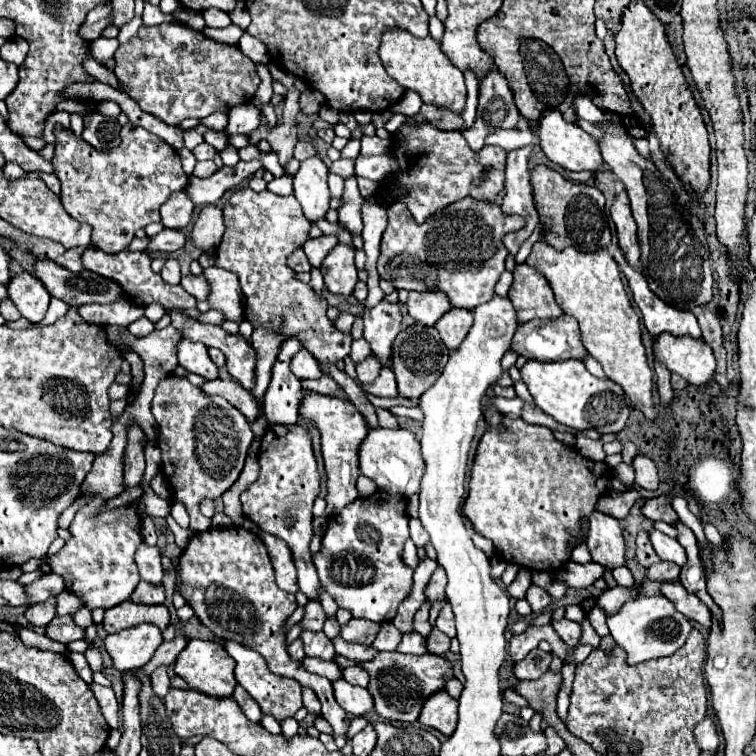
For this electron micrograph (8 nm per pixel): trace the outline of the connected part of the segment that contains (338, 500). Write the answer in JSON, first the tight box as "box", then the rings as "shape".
{"box":[299,390,367,516],"shape":[[[305,390],[305,396],[301,398],[299,416],[307,424],[313,424],[321,434],[321,454],[323,454],[325,472],[327,472],[327,496],[325,496],[327,508],[325,508],[325,514],[335,516],[357,498],[357,488],[355,488],[355,480],[359,476],[357,448],[359,448],[359,442],[367,436],[367,424],[349,400],[345,400],[341,396],[333,396],[333,398],[323,396],[323,394],[317,394],[311,390]]]}

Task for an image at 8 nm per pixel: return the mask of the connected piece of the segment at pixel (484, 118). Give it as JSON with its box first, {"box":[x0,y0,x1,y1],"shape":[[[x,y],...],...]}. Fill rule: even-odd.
{"box":[463,70,519,150],"shape":[[[491,70],[479,80],[479,106],[475,124],[463,132],[467,144],[473,150],[481,150],[485,136],[499,128],[515,128],[519,122],[519,110],[513,102],[513,92],[501,72]]]}

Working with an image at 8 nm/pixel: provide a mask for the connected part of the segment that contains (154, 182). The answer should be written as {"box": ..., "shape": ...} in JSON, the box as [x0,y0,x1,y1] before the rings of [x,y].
{"box":[51,122,189,254],"shape":[[[131,122],[121,128],[121,144],[111,150],[95,150],[89,142],[75,136],[73,130],[55,128],[55,156],[51,164],[55,176],[61,180],[61,204],[75,220],[93,226],[93,246],[109,254],[125,250],[139,228],[159,222],[159,208],[163,202],[167,202],[175,190],[185,190],[189,182],[189,176],[181,168],[179,154],[165,144],[165,140]]]}

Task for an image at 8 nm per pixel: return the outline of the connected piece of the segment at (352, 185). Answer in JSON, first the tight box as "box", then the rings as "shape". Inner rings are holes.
{"box":[339,176,365,236],"shape":[[[355,176],[345,180],[345,192],[343,192],[343,202],[339,206],[339,224],[343,224],[343,228],[347,228],[351,232],[351,236],[361,234],[363,230],[363,222],[361,222],[361,206],[363,206],[365,198],[359,194],[357,188],[357,180]]]}

